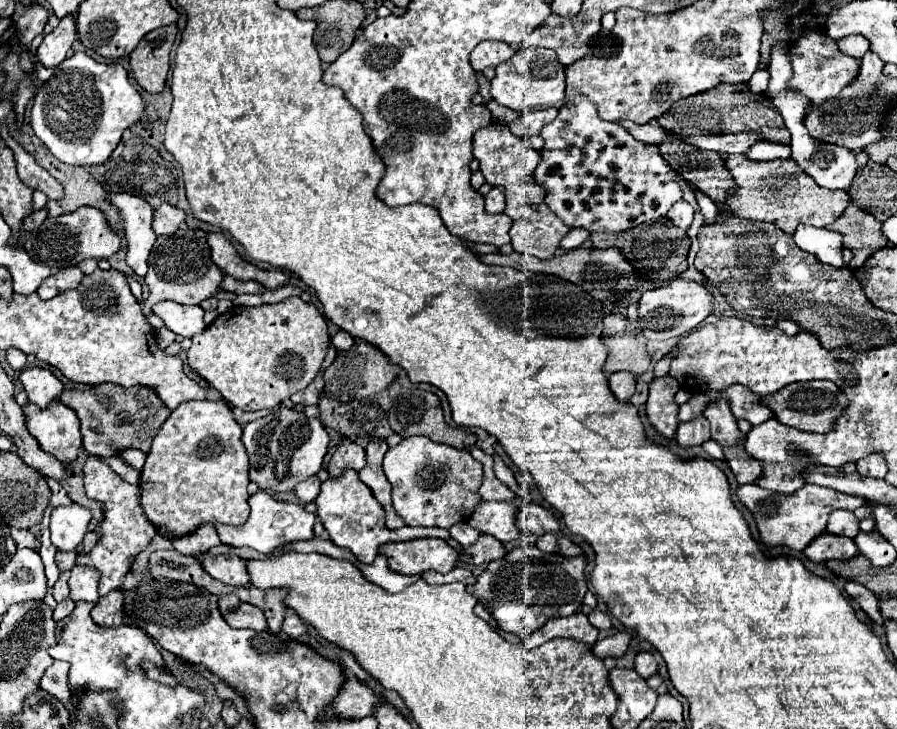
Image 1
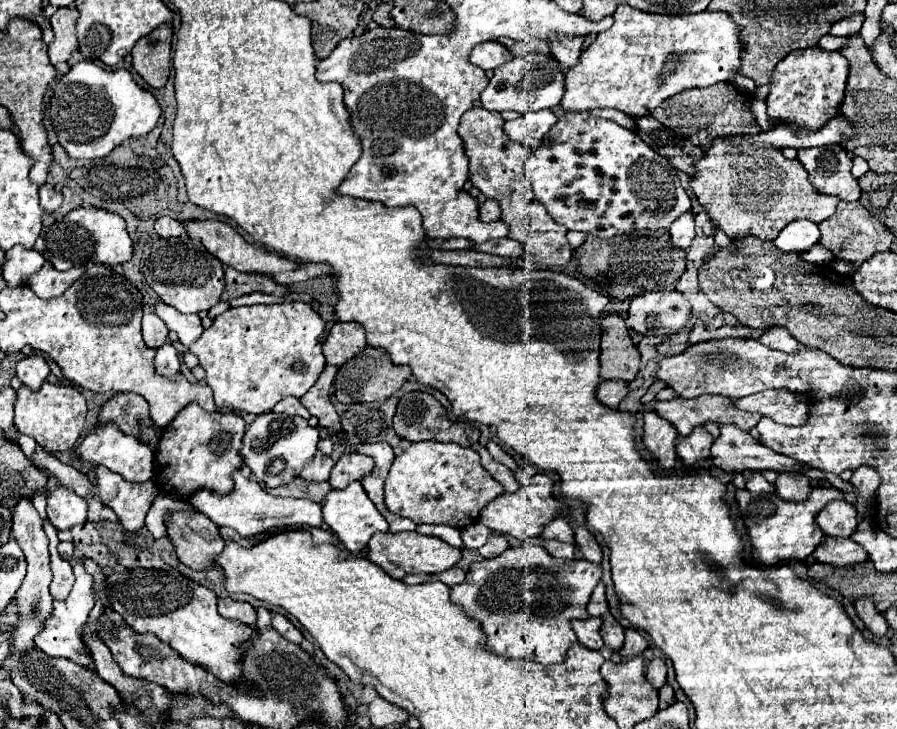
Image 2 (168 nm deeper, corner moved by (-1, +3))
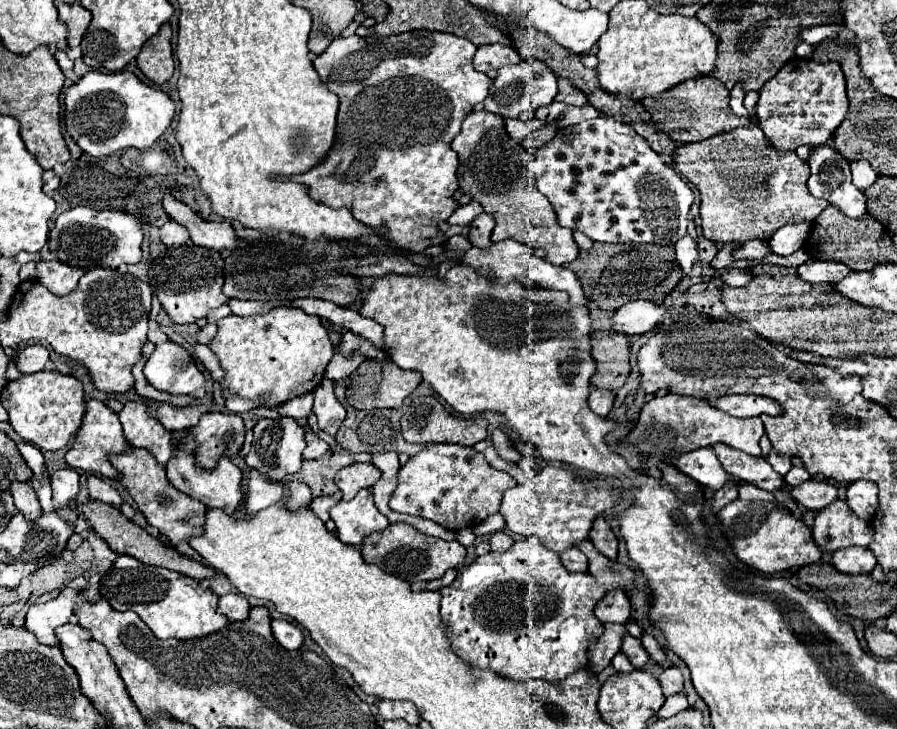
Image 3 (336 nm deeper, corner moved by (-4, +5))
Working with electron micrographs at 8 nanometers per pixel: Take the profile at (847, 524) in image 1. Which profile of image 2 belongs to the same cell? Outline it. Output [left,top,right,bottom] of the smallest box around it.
[815,500,859,538]

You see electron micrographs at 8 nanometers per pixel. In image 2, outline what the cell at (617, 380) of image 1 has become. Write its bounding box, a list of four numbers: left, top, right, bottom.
[597,380,627,408]

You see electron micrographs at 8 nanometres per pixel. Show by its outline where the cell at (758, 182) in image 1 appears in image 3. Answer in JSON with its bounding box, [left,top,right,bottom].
[674,124,830,246]

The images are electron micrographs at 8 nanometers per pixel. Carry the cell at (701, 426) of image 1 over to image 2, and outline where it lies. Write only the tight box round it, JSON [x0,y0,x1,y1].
[677,426,711,466]

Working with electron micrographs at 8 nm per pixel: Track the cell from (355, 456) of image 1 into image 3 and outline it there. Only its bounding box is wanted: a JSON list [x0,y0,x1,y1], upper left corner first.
[334,462,380,498]

